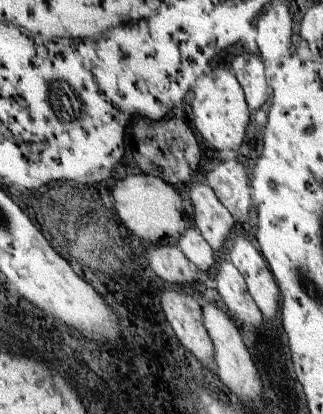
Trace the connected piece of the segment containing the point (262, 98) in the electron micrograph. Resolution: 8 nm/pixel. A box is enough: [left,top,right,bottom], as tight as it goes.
[232,54,268,110]

